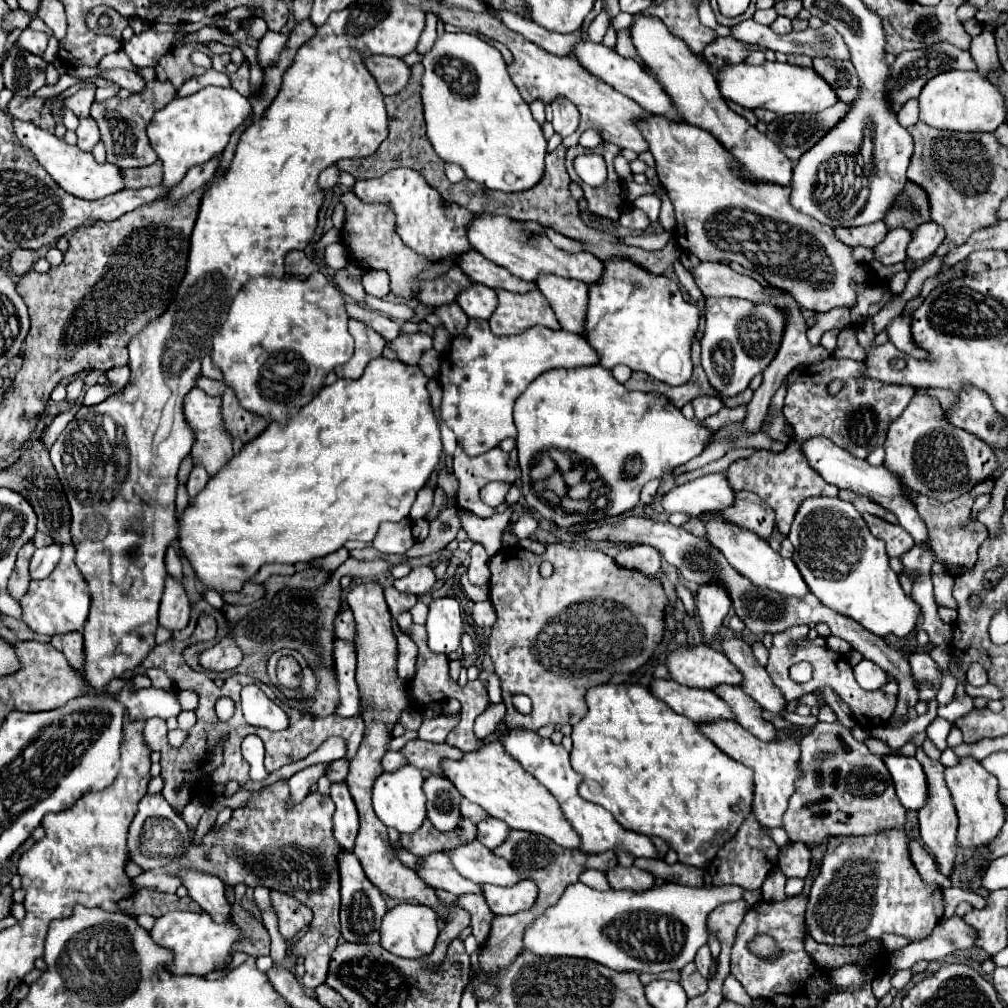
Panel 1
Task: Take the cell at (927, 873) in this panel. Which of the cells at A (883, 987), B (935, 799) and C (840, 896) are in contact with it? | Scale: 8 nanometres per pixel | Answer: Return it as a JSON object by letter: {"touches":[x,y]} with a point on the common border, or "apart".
{"A":"apart","B":{"touches":[933,858]},"C":{"touches":[918,871]}}

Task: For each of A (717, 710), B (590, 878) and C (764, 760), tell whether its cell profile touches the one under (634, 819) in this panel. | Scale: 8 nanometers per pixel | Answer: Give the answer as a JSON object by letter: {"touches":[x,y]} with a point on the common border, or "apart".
{"A":{"touches":[671,707]},"B":"apart","C":{"touches":[733,760]}}

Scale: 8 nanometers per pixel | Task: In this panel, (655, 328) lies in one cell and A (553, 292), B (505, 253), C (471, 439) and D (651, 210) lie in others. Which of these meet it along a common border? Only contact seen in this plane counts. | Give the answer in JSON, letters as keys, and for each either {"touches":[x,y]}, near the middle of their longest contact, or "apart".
{"A":{"touches":[586,310]},"B":{"touches":[600,276]},"C":{"touches":[593,348]},"D":"apart"}

